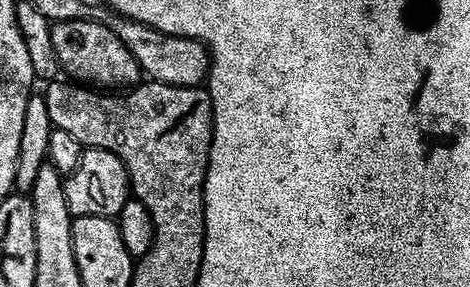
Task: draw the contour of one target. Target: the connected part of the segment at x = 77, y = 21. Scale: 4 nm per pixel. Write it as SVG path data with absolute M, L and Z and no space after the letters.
M69 18L63 22L55 21L50 31L52 48L56 48L56 60L63 75L91 88L129 88L138 85L140 71L132 52L124 48L121 40L103 22L89 22L86 18Z

